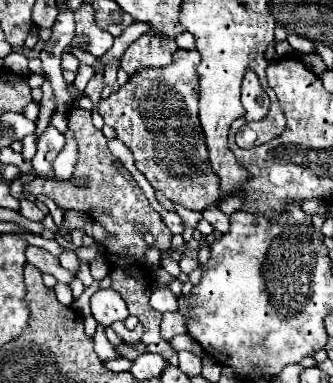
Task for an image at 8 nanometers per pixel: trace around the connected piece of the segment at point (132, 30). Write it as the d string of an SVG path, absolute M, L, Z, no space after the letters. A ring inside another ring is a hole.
M134 21L128 29L124 29L116 39L114 39L114 45L112 45L112 49L104 55L104 57L100 57L100 61L106 65L106 63L110 63L112 59L122 59L122 53L124 53L124 49L132 43L132 41L136 41L138 37L142 37L144 33L148 33L148 25L144 25L144 21Z

